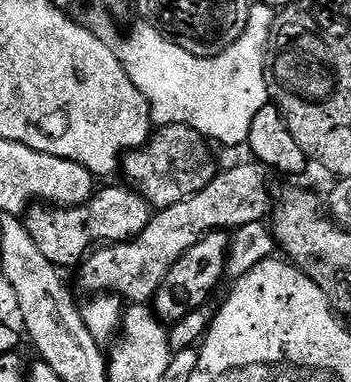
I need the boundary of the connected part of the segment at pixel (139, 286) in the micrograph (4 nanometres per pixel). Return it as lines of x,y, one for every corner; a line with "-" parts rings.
251,164
217,172
216,178
202,187
202,191
182,199
182,203
159,210
132,240
105,243
93,249
78,266
81,287
88,295
111,293
128,303
151,302
162,279
166,279
166,271
206,234
235,231
244,224
263,222
273,208
274,197
268,194
269,174
265,166

